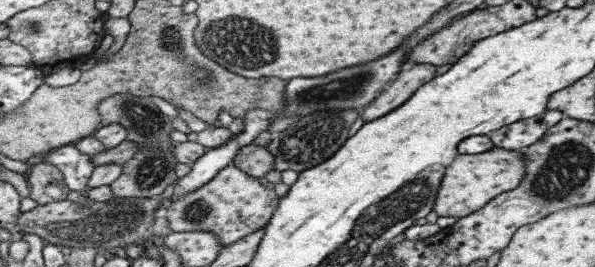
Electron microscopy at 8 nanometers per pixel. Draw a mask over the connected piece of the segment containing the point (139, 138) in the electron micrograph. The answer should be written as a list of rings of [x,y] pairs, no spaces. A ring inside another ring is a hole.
[[[126,92],[102,98],[96,104],[96,110],[100,113],[100,126],[120,124],[126,131],[125,140],[138,146],[138,151],[130,160],[121,164],[122,172],[118,178],[109,185],[112,196],[128,199],[150,198],[158,196],[168,185],[175,186],[179,178],[174,173],[177,162],[176,157],[172,155],[172,146],[175,142],[170,139],[170,132],[173,129],[171,117],[162,114],[150,97],[140,98]]]

